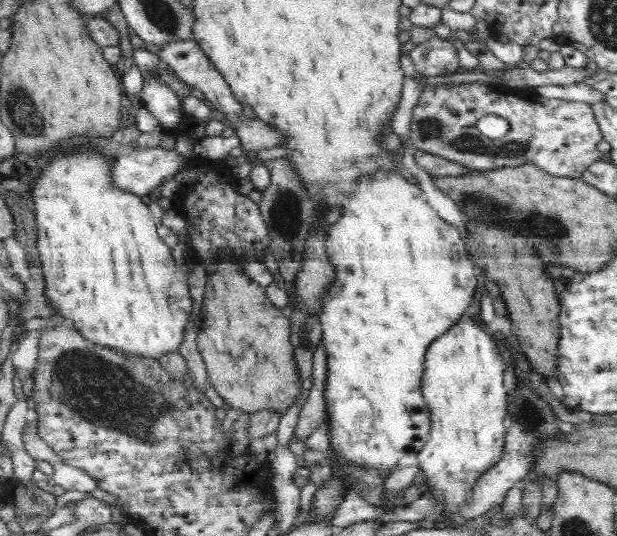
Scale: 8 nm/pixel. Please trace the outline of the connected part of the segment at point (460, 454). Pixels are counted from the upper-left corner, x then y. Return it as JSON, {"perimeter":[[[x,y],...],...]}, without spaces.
{"perimeter":[[[459,318],[457,322],[445,334],[439,335],[438,338],[435,338],[431,342],[431,346],[427,348],[427,354],[425,354],[424,370],[423,370],[423,382],[421,382],[421,393],[423,393],[423,398],[427,403],[428,409],[430,410],[430,417],[432,420],[432,425],[430,428],[430,434],[428,441],[425,446],[419,450],[419,454],[416,454],[419,461],[419,467],[422,477],[427,483],[427,488],[429,489],[427,493],[433,495],[441,505],[449,505],[452,508],[461,507],[464,503],[467,503],[471,499],[472,486],[476,484],[476,481],[479,480],[481,476],[484,476],[491,468],[495,467],[498,463],[495,462],[497,456],[501,456],[501,453],[504,452],[504,438],[506,435],[506,418],[507,418],[507,393],[505,389],[505,371],[506,365],[502,361],[502,351],[499,350],[496,342],[491,340],[489,333],[485,334],[471,318]]]}

